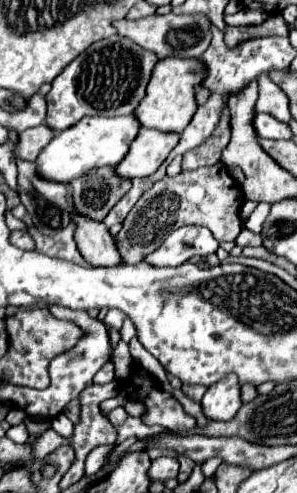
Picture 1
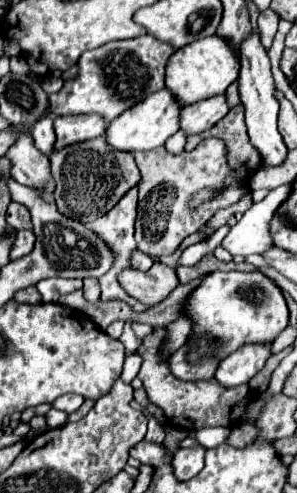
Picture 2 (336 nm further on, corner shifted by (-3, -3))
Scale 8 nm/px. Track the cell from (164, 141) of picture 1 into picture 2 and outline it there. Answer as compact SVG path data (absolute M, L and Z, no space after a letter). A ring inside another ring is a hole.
M224 94L200 100L196 104L190 104L190 106L182 108L182 124L180 124L180 128L188 136L198 134L198 132L206 132L214 124L218 124L228 114L228 110L230 108L226 104Z

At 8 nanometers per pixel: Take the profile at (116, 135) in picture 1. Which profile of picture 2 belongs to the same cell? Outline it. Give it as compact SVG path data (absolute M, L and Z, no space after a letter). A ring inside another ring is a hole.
M168 88L158 90L150 96L146 96L146 100L138 102L134 108L128 108L126 112L122 112L122 116L118 116L118 120L112 120L106 128L106 140L114 148L126 150L126 152L154 150L158 146L164 146L164 142L180 130L180 110L182 110L182 106L178 104L178 100L172 96L172 92Z

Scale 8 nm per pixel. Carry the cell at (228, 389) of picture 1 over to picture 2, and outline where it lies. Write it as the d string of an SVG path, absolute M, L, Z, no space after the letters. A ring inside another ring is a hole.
M246 344L220 362L216 370L216 380L226 388L248 384L248 380L258 370L262 370L268 358L270 344Z

